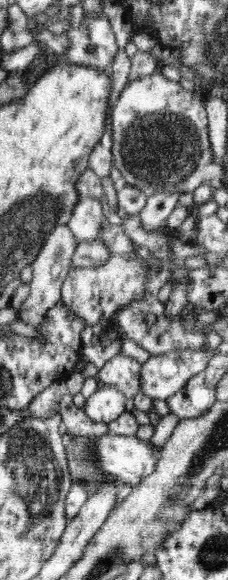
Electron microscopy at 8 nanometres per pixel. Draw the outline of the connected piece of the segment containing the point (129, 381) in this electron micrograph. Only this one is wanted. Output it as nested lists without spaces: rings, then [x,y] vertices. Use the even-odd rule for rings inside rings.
[[[119,353],[107,361],[95,377],[100,384],[113,386],[127,399],[133,399],[141,392],[141,367],[135,358]]]

